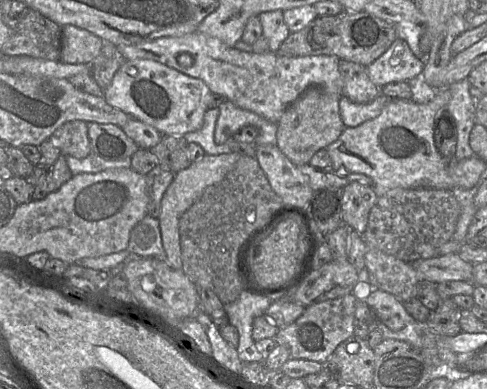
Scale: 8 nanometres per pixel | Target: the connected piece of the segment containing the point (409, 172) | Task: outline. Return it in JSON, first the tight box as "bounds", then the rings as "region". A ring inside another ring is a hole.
{"bounds":[326,87,453,197],"region":[[[449,87],[437,90],[439,93],[426,103],[391,99],[376,118],[356,127],[345,127],[340,137],[326,147],[332,160],[332,169],[368,176],[378,197],[392,189],[453,190],[449,162],[441,156],[434,143],[435,116],[446,109],[450,91]]]}

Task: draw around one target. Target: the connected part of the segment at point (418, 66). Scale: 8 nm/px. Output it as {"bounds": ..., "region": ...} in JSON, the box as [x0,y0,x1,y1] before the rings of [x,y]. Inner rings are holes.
{"bounds":[367,38,425,88],"region":[[[397,38],[373,63],[367,66],[370,80],[379,88],[388,83],[410,81],[424,70],[425,59],[413,54],[406,41]]]}

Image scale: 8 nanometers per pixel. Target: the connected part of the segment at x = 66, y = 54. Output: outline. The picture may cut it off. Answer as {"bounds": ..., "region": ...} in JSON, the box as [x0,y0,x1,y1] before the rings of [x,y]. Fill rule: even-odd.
{"bounds":[60,24,104,64],"region":[[[71,24],[62,26],[60,60],[68,64],[91,64],[100,54],[104,41],[93,33]]]}

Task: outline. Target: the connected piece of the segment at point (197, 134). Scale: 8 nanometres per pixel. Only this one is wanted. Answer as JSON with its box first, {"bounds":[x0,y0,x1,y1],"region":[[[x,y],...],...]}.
{"bounds":[183,108,233,155],"region":[[[219,108],[208,109],[205,112],[202,127],[197,131],[186,133],[183,136],[187,143],[198,144],[207,155],[231,153],[233,137],[228,139],[224,144],[216,144],[214,142],[214,131],[219,115]]]}

